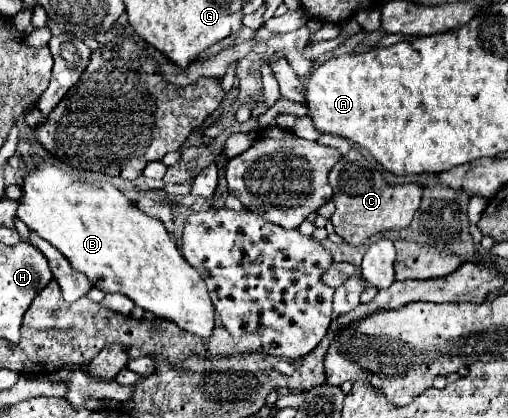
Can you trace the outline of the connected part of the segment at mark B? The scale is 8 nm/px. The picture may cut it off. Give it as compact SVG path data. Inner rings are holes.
M38 162L32 170L26 172L22 196L18 200L16 216L38 236L56 246L72 264L74 270L84 272L88 280L102 292L120 292L126 294L136 306L152 312L158 318L176 322L182 330L192 332L200 338L212 334L214 328L214 306L208 296L204 280L198 272L180 256L174 240L168 236L164 224L158 218L148 216L136 204L132 204L116 186L104 182L100 186L86 184L72 176L70 172L50 164Z

